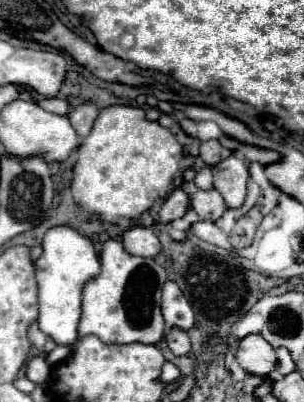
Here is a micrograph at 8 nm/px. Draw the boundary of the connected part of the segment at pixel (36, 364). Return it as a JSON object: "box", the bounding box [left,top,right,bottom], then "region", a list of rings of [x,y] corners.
{"box":[27,357,51,383],"region":[[[45,357],[31,359],[31,363],[27,365],[27,379],[31,379],[33,383],[45,383],[49,381],[49,377],[51,377],[51,371],[49,371],[47,359]]]}

